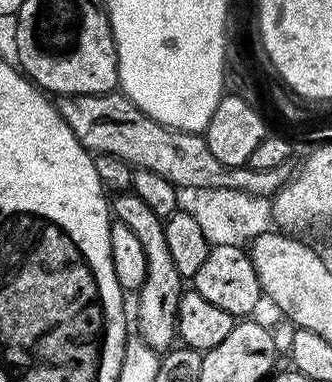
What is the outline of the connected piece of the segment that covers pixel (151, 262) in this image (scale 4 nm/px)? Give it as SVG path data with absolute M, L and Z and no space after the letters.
M131 192L117 193L110 210L115 221L126 224L126 228L130 228L130 232L134 232L134 236L138 236L138 241L142 243L142 249L146 251L146 280L138 292L140 303L136 306L136 318L134 314L135 325L136 322L140 325L139 337L144 339L145 344L151 350L167 351L178 338L176 313L182 293L182 279L178 268L174 268L174 260L170 257L170 248L166 245L165 219L154 216L154 211Z

